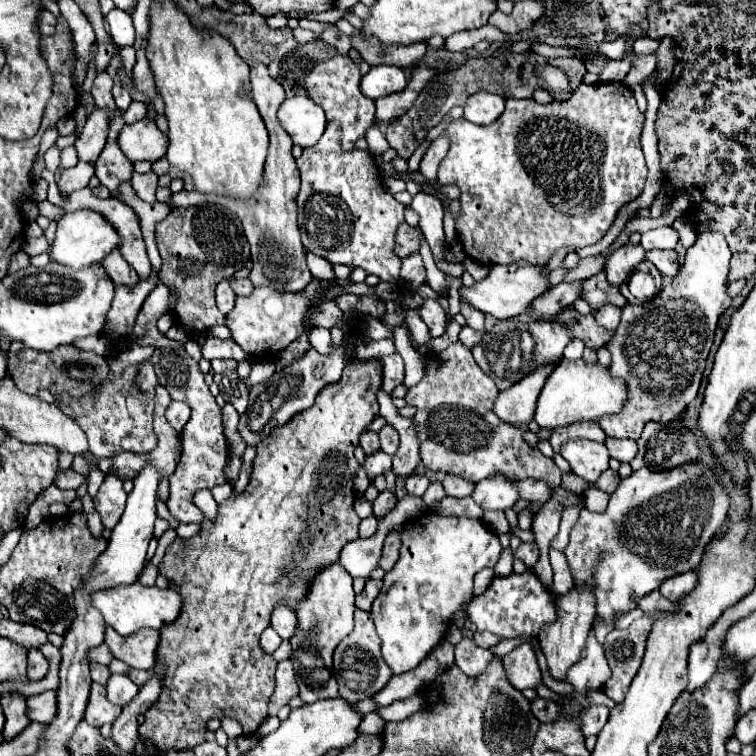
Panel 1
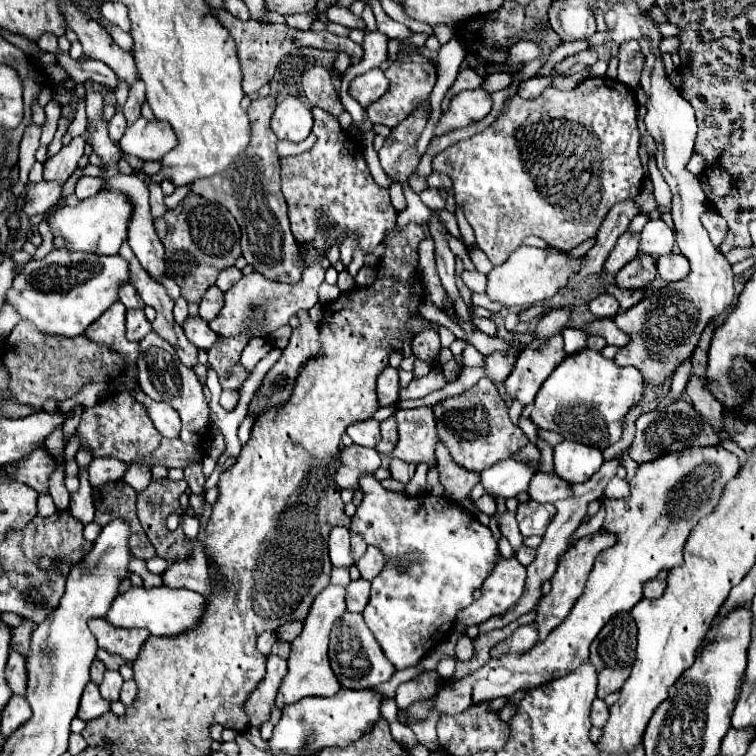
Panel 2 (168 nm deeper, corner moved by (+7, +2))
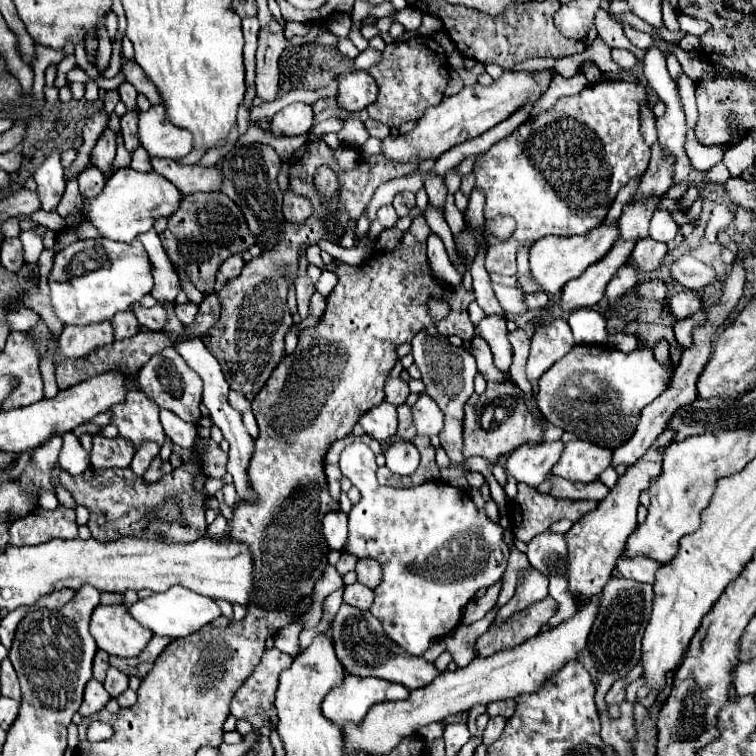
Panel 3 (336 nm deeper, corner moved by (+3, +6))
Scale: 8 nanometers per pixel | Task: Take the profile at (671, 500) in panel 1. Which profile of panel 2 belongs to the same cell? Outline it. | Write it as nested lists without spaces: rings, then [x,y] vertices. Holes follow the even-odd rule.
[[[722,445],[716,447],[702,447],[702,449],[684,449],[682,453],[668,453],[666,457],[658,457],[658,461],[648,461],[646,465],[638,467],[638,473],[634,481],[630,483],[632,495],[628,499],[606,499],[606,521],[604,529],[618,535],[618,543],[601,552],[595,560],[594,567],[588,577],[586,589],[582,597],[572,607],[570,615],[558,629],[550,631],[550,637],[546,641],[536,643],[526,655],[502,655],[498,659],[490,659],[482,669],[474,671],[472,677],[464,677],[464,681],[452,681],[438,689],[434,697],[420,699],[406,707],[406,715],[410,721],[426,721],[430,711],[436,709],[440,715],[456,715],[468,709],[470,705],[478,705],[478,701],[492,701],[498,697],[510,697],[516,691],[530,691],[538,685],[544,685],[546,681],[554,681],[554,677],[564,677],[570,673],[570,669],[578,667],[584,659],[588,659],[588,647],[594,641],[594,637],[600,633],[600,629],[620,611],[632,609],[642,599],[642,585],[650,579],[654,579],[662,569],[672,569],[682,565],[682,549],[684,543],[692,531],[692,527],[708,515],[720,495],[724,485],[738,473],[740,461],[734,453],[726,451]]]

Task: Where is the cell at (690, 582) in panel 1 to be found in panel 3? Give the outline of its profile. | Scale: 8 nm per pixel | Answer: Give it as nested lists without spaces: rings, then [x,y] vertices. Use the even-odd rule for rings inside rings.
[[[622,557],[616,563],[616,569],[622,573],[622,577],[626,579],[634,579],[640,583],[654,583],[656,581],[656,571],[662,565],[658,561],[650,561],[650,559],[642,559],[636,557],[634,561],[622,561]]]

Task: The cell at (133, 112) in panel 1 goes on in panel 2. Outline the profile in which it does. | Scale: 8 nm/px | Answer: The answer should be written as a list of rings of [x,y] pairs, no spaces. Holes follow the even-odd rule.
[[[118,111],[118,113],[110,119],[110,123],[108,123],[108,133],[110,133],[110,139],[112,139],[114,143],[118,143],[124,131],[126,131],[126,119],[124,119],[124,115]]]

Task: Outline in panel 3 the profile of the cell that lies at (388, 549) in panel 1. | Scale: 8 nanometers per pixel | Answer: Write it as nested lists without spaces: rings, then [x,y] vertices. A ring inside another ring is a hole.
[[[360,559],[356,565],[356,573],[358,573],[358,581],[370,589],[374,589],[376,585],[380,585],[380,577],[382,577],[382,567],[378,565],[378,561],[374,559]]]

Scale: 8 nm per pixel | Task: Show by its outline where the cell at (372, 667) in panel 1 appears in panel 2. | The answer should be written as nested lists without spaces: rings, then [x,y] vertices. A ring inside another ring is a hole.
[[[344,611],[344,615],[334,623],[330,633],[330,665],[340,685],[346,689],[370,689],[388,681],[394,675],[394,665],[386,659],[378,641],[370,633],[360,613]]]

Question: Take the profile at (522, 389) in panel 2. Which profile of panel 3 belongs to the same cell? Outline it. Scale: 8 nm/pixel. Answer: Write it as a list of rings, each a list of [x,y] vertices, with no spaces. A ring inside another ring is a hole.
[[[556,319],[548,325],[536,329],[532,337],[532,347],[526,363],[528,381],[538,381],[554,361],[562,359],[574,347],[574,337],[570,325],[564,319]]]

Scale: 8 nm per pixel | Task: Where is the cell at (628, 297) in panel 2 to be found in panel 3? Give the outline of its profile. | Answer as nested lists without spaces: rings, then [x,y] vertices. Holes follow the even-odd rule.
[[[652,279],[652,281],[646,281],[646,283],[638,285],[636,295],[654,295],[652,299],[660,301],[660,299],[668,297],[668,289],[666,289],[666,285],[660,279]]]

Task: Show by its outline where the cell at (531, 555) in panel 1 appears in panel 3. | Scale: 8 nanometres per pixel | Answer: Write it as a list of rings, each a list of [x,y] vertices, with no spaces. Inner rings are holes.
[[[550,531],[540,533],[528,543],[528,561],[542,575],[566,575],[566,541],[564,535]]]

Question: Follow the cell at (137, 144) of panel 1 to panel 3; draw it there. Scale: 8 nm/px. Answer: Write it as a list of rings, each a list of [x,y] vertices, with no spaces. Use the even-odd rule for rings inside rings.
[[[152,105],[146,113],[140,113],[138,139],[150,157],[166,159],[180,159],[188,155],[192,145],[192,137],[186,129],[178,129],[166,121],[166,111],[162,105]]]

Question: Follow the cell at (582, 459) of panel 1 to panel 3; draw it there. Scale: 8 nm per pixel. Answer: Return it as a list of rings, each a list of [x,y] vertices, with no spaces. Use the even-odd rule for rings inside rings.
[[[568,441],[560,455],[560,461],[552,467],[552,473],[570,481],[596,481],[598,475],[610,465],[612,451],[602,449],[588,441]]]

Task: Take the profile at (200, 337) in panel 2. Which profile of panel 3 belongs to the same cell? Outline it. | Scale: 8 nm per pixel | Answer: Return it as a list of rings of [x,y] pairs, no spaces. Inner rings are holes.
[[[184,303],[184,305],[176,305],[176,315],[178,319],[186,325],[186,327],[192,327],[194,325],[194,319],[196,319],[196,313],[198,313],[198,305],[194,303]]]

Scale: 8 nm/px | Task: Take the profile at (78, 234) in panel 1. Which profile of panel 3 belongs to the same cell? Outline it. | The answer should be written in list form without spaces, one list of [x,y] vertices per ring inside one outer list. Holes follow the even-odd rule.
[[[118,169],[108,181],[98,197],[84,199],[82,215],[92,223],[102,237],[112,241],[130,243],[138,233],[152,229],[158,217],[170,217],[180,205],[180,191],[166,177],[152,173],[138,173],[134,169]]]

